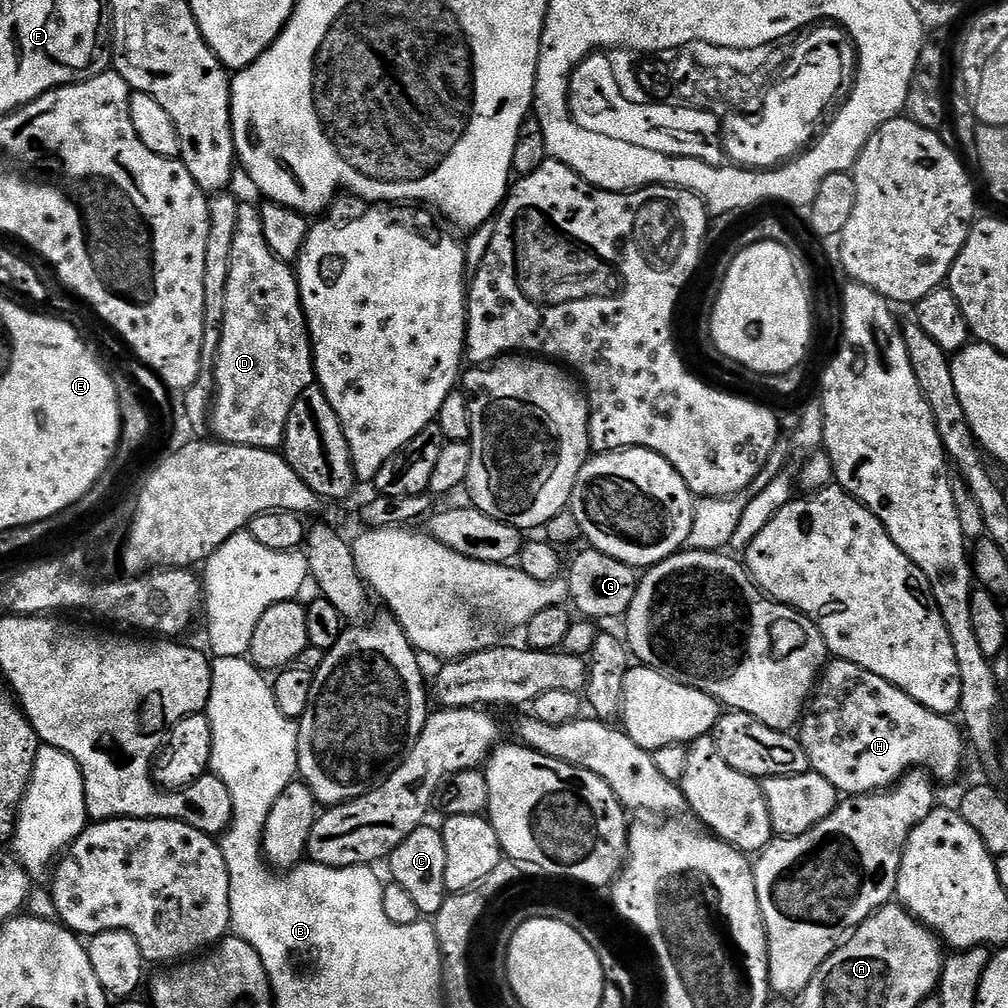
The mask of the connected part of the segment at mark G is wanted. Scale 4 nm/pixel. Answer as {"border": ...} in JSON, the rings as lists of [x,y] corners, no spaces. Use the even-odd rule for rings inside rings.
{"border":[[[585,547],[585,552],[580,552],[572,560],[572,565],[566,568],[566,592],[570,597],[571,607],[577,613],[581,612],[581,617],[587,618],[592,622],[601,622],[600,620],[616,620],[627,617],[628,608],[634,602],[634,594],[638,583],[637,569],[632,568],[626,562],[618,562],[618,558],[610,558],[610,554],[599,552],[597,548]]]}

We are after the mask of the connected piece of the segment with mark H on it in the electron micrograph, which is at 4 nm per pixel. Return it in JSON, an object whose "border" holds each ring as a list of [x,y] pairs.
{"border":[[[833,659],[831,663],[823,669],[822,675],[819,677],[818,683],[814,689],[814,695],[807,703],[806,711],[802,717],[802,723],[799,725],[798,739],[800,745],[806,750],[811,771],[816,772],[822,778],[826,778],[826,782],[830,782],[830,786],[834,786],[837,793],[843,794],[845,797],[867,796],[869,792],[887,790],[891,788],[905,772],[911,772],[919,769],[921,766],[927,766],[930,769],[931,775],[935,777],[937,781],[948,780],[951,776],[959,774],[960,763],[964,760],[964,748],[966,752],[966,740],[955,719],[940,716],[934,710],[930,710],[926,706],[914,702],[914,698],[910,698],[910,694],[906,694],[902,690],[895,688],[890,682],[886,682],[886,678],[878,678],[878,674],[870,674],[870,670],[862,670],[862,666],[854,666],[854,662],[846,662],[845,660],[837,659]]]}

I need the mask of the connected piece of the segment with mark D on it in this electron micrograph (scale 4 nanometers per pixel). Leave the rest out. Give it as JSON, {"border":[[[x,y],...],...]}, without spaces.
{"border":[[[246,202],[240,204],[238,210],[238,226],[234,230],[234,250],[230,250],[230,278],[226,278],[226,306],[224,307],[224,320],[220,323],[220,345],[218,350],[214,354],[214,360],[216,360],[216,392],[214,388],[214,399],[210,404],[210,425],[212,424],[211,435],[215,437],[217,441],[225,444],[241,444],[242,446],[250,446],[251,448],[266,448],[269,450],[276,450],[284,443],[284,435],[286,434],[286,422],[290,418],[290,410],[294,410],[294,402],[298,402],[298,394],[302,394],[302,390],[313,387],[316,378],[316,362],[312,359],[312,340],[308,337],[308,323],[304,321],[304,311],[300,305],[300,287],[296,285],[296,273],[285,261],[279,260],[274,254],[274,250],[270,250],[270,242],[266,242],[266,234],[262,234],[262,222],[260,218],[260,209],[254,203],[246,204]]]}

